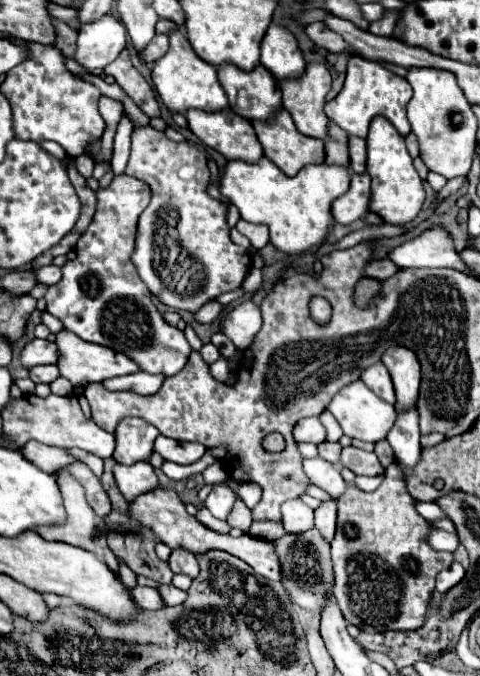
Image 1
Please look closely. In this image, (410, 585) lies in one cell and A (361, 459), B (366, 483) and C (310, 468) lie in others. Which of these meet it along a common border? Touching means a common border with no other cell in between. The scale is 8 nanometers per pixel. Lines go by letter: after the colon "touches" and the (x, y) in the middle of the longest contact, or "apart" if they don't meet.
A: touches (380, 461)
B: touches (369, 491)
C: touches (344, 492)

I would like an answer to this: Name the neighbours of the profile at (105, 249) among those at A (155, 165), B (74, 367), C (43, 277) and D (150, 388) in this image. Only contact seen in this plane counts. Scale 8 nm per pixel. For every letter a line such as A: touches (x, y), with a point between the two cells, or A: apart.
A: touches (136, 231)
B: touches (104, 346)
C: touches (59, 279)
D: touches (154, 373)

